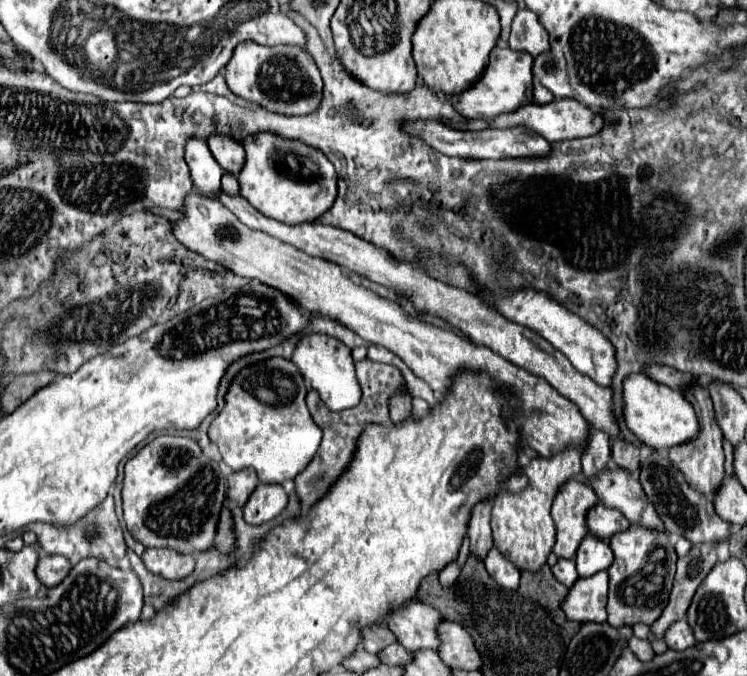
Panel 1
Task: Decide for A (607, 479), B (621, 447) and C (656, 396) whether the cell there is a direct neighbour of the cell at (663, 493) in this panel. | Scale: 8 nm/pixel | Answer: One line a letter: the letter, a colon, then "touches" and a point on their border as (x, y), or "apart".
A: touches (652, 503)
B: touches (640, 462)
C: touches (655, 449)

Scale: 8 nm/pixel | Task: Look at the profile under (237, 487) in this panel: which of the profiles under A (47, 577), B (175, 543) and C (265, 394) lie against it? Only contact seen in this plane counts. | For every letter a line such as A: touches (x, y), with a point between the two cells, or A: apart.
A: apart
B: touches (226, 491)
C: touches (251, 468)

